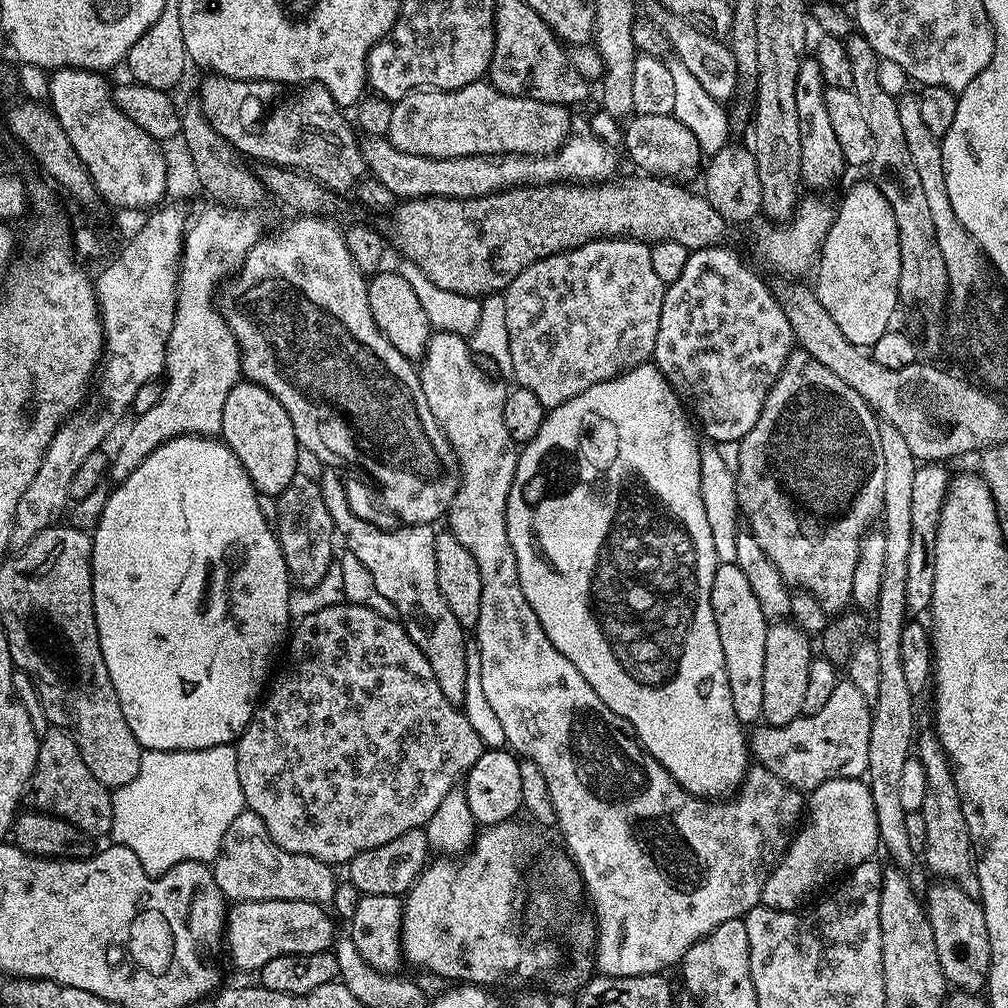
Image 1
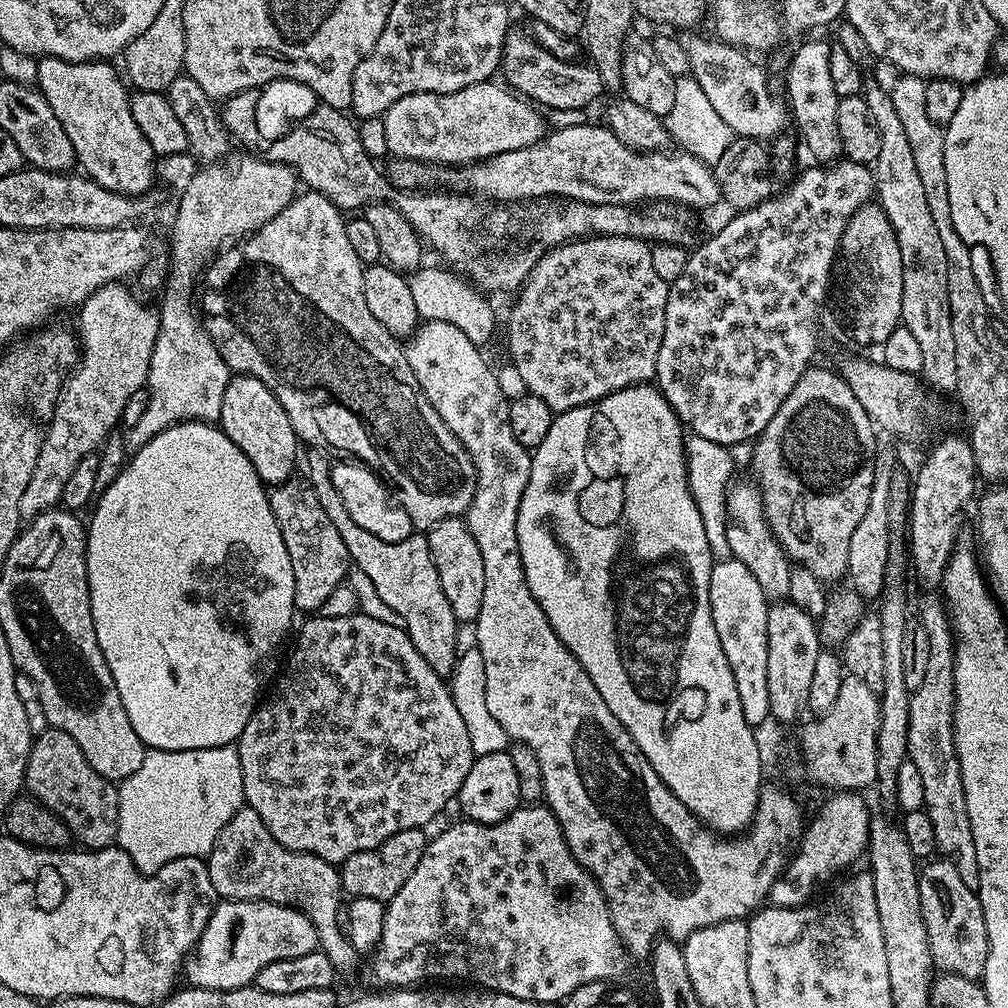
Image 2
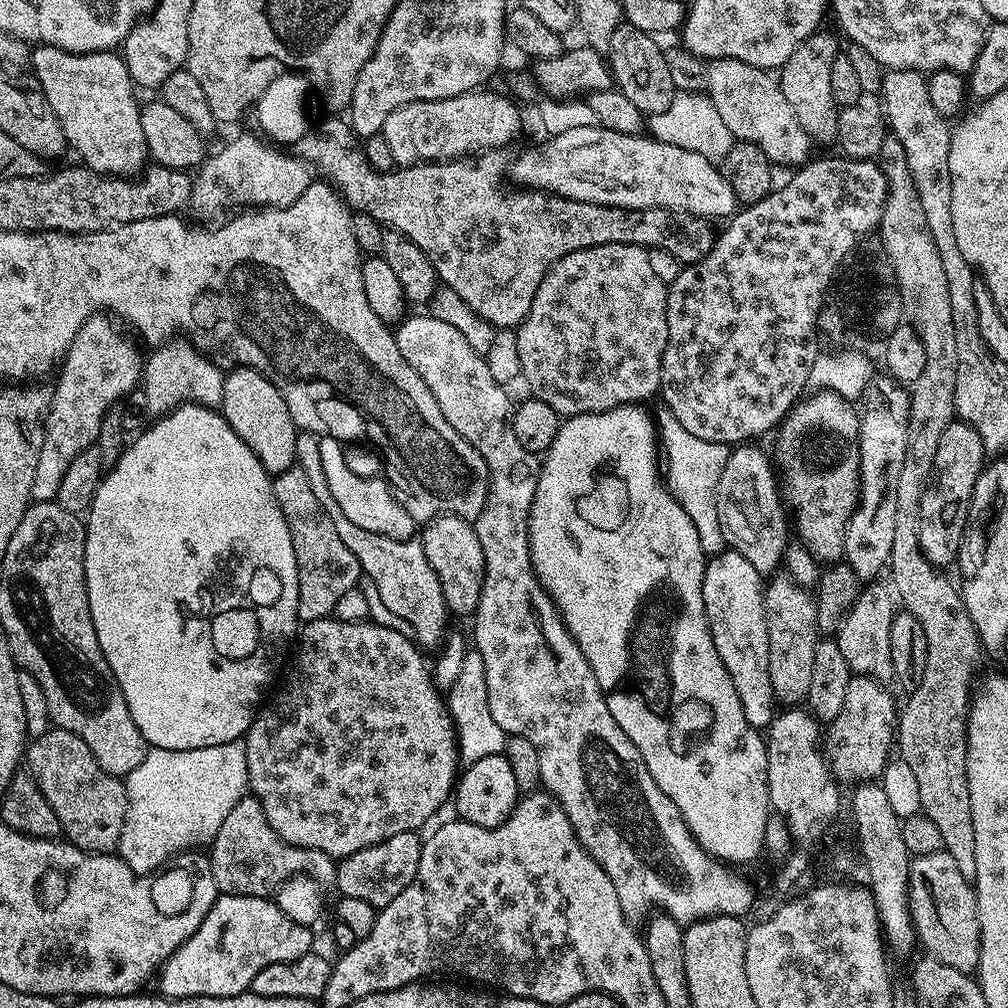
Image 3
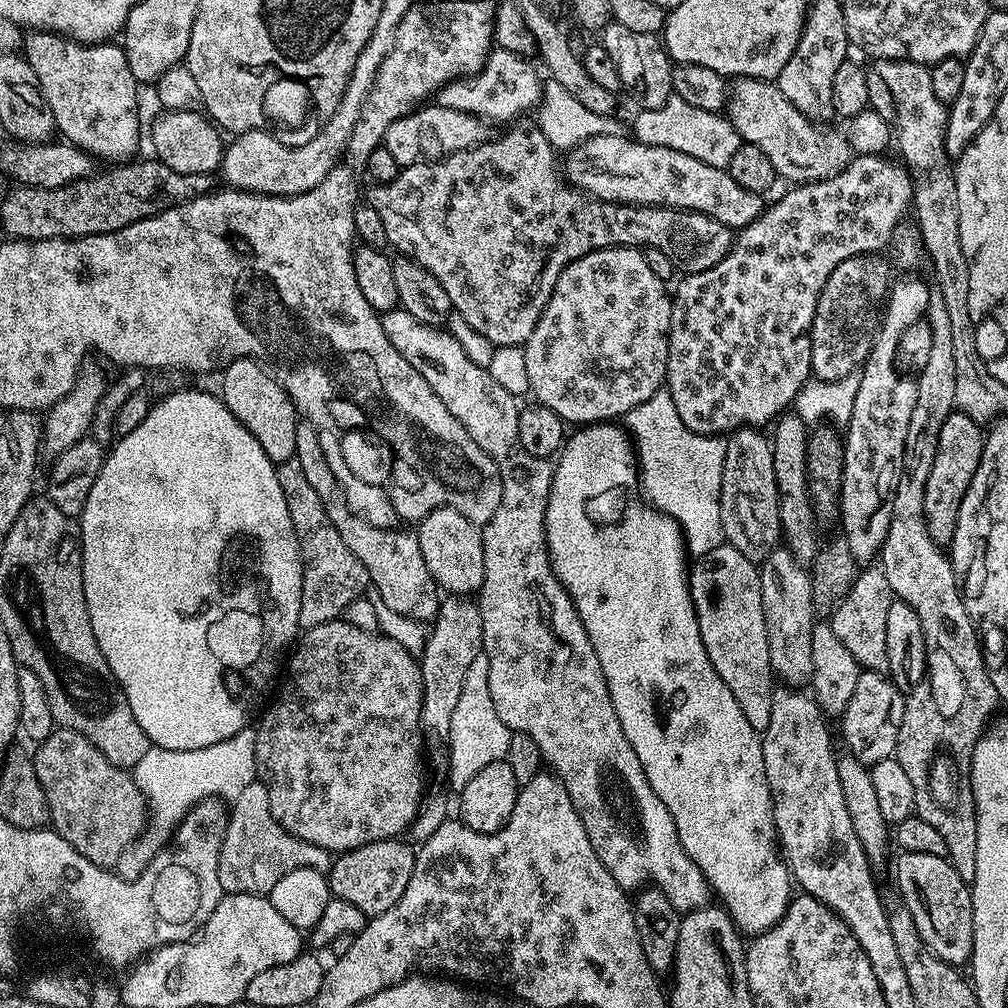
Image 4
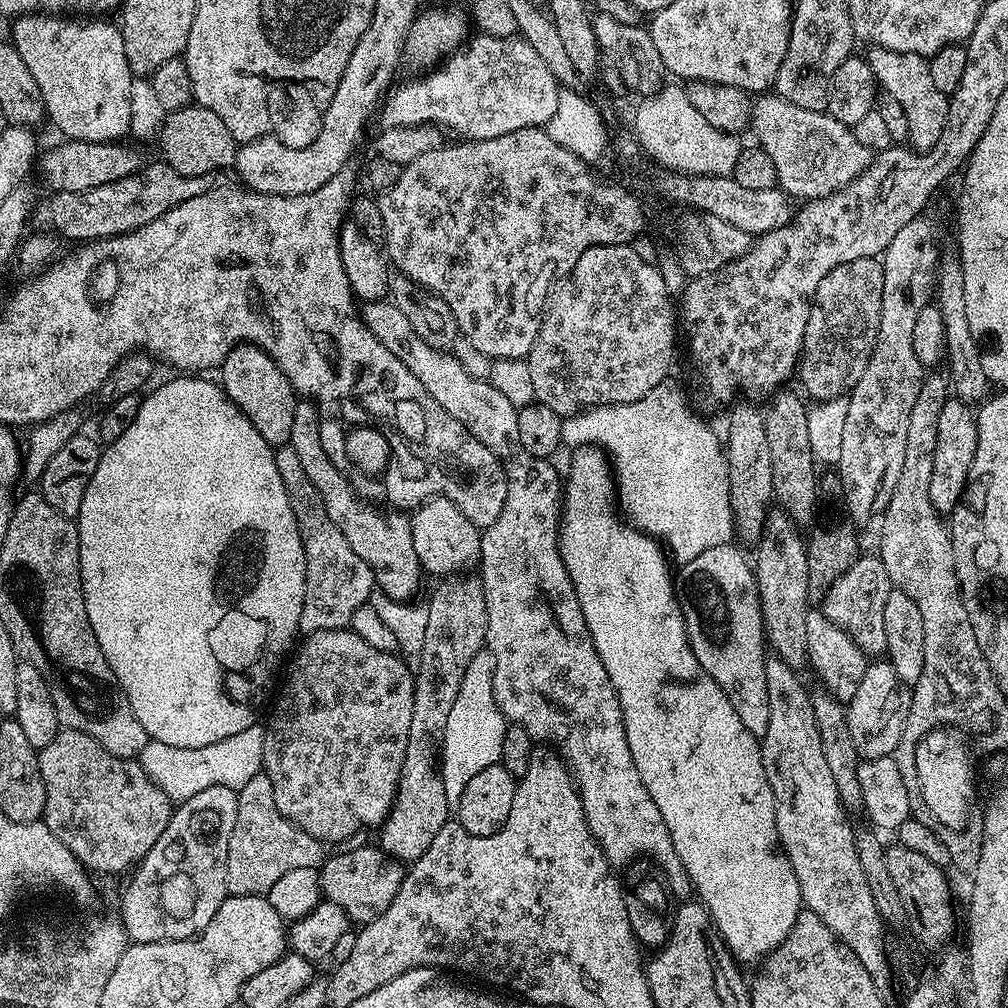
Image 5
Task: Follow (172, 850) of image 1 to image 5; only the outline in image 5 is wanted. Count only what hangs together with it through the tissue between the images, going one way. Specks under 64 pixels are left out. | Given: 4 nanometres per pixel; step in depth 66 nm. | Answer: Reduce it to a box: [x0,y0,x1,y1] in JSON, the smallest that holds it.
[138,723,264,802]

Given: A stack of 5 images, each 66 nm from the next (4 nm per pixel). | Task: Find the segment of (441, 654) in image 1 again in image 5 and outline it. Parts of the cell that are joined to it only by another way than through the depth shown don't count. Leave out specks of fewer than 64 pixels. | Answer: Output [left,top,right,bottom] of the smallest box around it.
[288,398,422,601]

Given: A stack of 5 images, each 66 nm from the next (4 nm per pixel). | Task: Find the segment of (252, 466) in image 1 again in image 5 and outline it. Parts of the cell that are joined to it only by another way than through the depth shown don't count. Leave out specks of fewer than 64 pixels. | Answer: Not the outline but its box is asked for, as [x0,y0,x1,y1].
[218,344,298,446]

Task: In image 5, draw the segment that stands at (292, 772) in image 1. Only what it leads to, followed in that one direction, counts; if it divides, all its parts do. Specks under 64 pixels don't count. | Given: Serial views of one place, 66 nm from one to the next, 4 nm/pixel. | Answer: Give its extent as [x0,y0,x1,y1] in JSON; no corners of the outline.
[263,627,415,846]

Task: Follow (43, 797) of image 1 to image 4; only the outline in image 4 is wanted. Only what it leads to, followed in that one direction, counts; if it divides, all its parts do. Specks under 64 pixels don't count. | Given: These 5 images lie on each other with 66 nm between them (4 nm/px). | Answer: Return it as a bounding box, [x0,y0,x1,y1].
[32,727,150,870]

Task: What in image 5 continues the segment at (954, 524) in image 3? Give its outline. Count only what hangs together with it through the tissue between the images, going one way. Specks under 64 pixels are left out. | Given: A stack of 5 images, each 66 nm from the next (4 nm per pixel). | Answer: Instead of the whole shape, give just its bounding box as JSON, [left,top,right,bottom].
[930,398,978,514]

